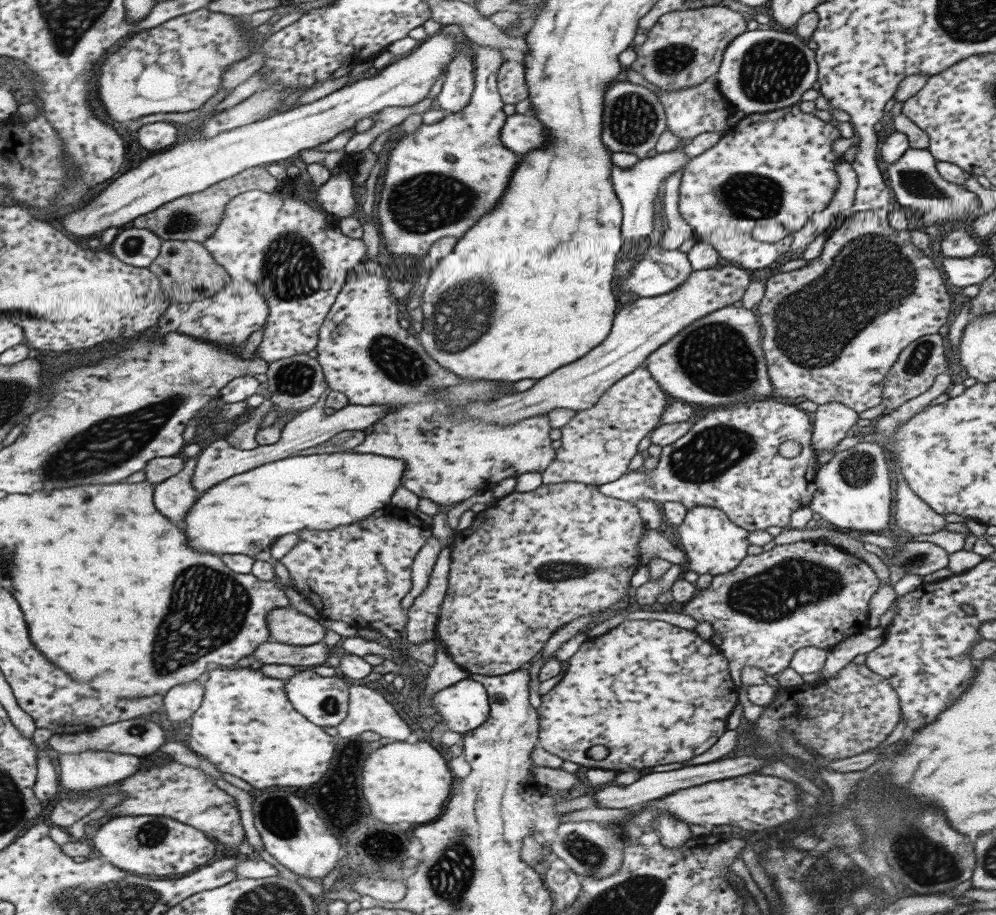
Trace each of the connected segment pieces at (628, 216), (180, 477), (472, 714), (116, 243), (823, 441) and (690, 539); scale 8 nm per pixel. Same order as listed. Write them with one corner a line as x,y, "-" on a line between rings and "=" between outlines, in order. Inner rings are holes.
682,147
669,152
656,153
652,157
638,159
630,167
611,165
610,181
613,192
622,208
622,221
620,235
622,238
621,252
630,255
636,242
643,237
652,236
653,226
653,200
657,196
657,188
661,186
673,172
681,170
687,164
688,158
683,153
=
196,456
184,458
184,465
179,473
155,485
153,490
154,508
179,528
183,528
183,520
191,504
199,498
197,492
189,488
195,463
=
459,679
449,690
437,691
430,705
451,732
467,733
485,722
489,714
486,690
480,682
=
126,226
110,242
111,254
129,266
145,268
158,255
161,241
150,230
=
828,402
817,405
813,412
813,424
811,433
811,446
814,450
814,457
820,450
831,452
833,446
849,430
855,430
857,413
848,406
838,402
=
693,506
687,509
685,518
677,527
681,550
686,555
689,570
709,577
725,574
742,561
749,546
747,533
748,531
729,521
721,510
709,506

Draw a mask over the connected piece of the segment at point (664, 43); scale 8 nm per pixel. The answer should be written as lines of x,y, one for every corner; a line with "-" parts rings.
727,3
675,10
659,17
655,25
647,30
645,42
633,47
635,62
629,69
659,89
679,90
697,86
716,75
725,47
743,32
746,32
746,21
736,10
730,10

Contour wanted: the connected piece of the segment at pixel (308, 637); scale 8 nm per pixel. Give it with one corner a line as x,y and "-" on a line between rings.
290,606
269,610
265,623
271,640
288,645
312,645
319,643
324,635
324,627
319,622
299,614

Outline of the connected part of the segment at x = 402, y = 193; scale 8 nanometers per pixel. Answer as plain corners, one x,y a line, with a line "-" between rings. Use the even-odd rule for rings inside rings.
473,46
474,87
468,103
459,112
447,113
440,122
421,123
412,134
399,134
402,136
398,136
398,141
390,152
377,202
380,236
392,257
406,255
404,259
398,260
408,266
409,262
416,261
409,255
420,259
430,249
432,242
439,238
461,238
473,224
494,208
507,188
513,169
518,165
520,155
499,142
499,131
506,119
502,113
504,103
496,89
497,68
504,62
499,51
498,48
488,46

